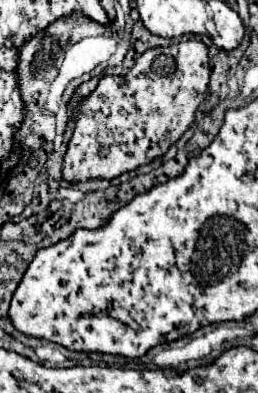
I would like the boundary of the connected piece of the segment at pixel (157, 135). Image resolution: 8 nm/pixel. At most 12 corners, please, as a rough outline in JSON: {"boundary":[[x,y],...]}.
{"boundary":[[201,40],[149,48],[79,102],[67,182],[163,156],[209,84]]}

